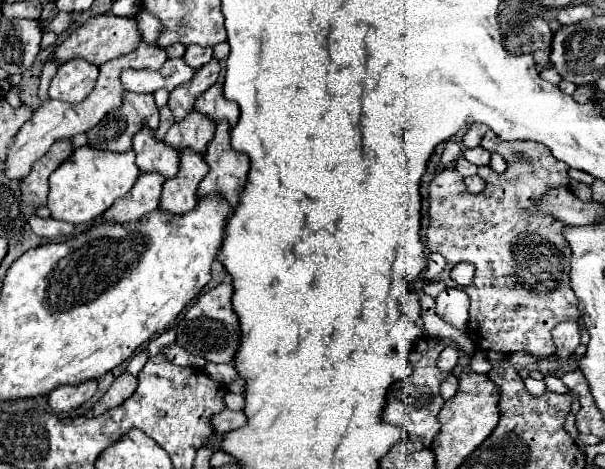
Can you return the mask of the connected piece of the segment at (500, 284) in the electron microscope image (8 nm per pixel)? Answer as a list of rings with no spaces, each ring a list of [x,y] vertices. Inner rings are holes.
[[[487,131],[481,141],[481,147],[501,153],[503,159],[507,161],[507,173],[503,175],[489,173],[485,177],[487,179],[485,191],[481,191],[479,195],[467,195],[463,179],[451,179],[449,169],[445,169],[437,179],[429,183],[427,247],[429,251],[443,255],[447,263],[445,269],[435,277],[435,281],[443,281],[447,287],[459,287],[469,295],[471,307],[469,307],[469,323],[465,333],[471,337],[473,345],[479,351],[499,351],[507,355],[517,351],[527,351],[531,355],[549,357],[555,353],[551,329],[561,321],[577,319],[579,309],[577,309],[577,297],[569,287],[571,251],[569,243],[561,233],[565,225],[553,217],[529,213],[529,205],[533,205],[533,201],[541,197],[541,193],[547,193],[547,189],[551,189],[553,185],[569,183],[567,175],[569,167],[557,161],[545,145],[539,145],[535,141],[501,141],[491,131]],[[461,261],[469,261],[477,269],[473,283],[467,287],[457,285],[449,277],[449,271]]]

